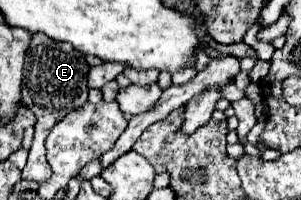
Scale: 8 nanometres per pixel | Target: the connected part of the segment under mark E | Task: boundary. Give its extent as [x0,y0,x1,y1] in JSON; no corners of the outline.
[21,34,89,184]

